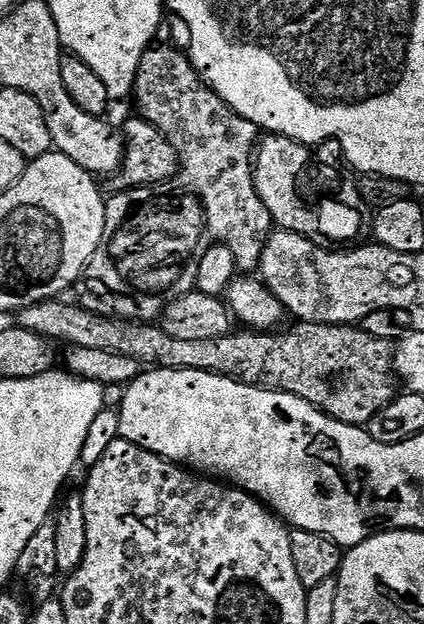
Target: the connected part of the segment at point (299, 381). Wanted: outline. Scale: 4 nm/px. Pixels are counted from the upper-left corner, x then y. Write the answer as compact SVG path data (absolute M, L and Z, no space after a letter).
M40 299L26 302L16 312L16 326L44 335L58 344L69 343L70 348L86 347L123 353L127 357L135 357L138 363L149 369L170 367L214 371L216 375L227 375L231 379L240 379L242 383L252 383L255 387L297 395L341 423L368 425L371 417L375 417L379 409L395 398L394 344L389 344L388 338L367 333L357 325L297 321L282 335L237 329L241 331L214 335L212 339L183 340L171 337L164 326L153 321L98 315L76 302Z

